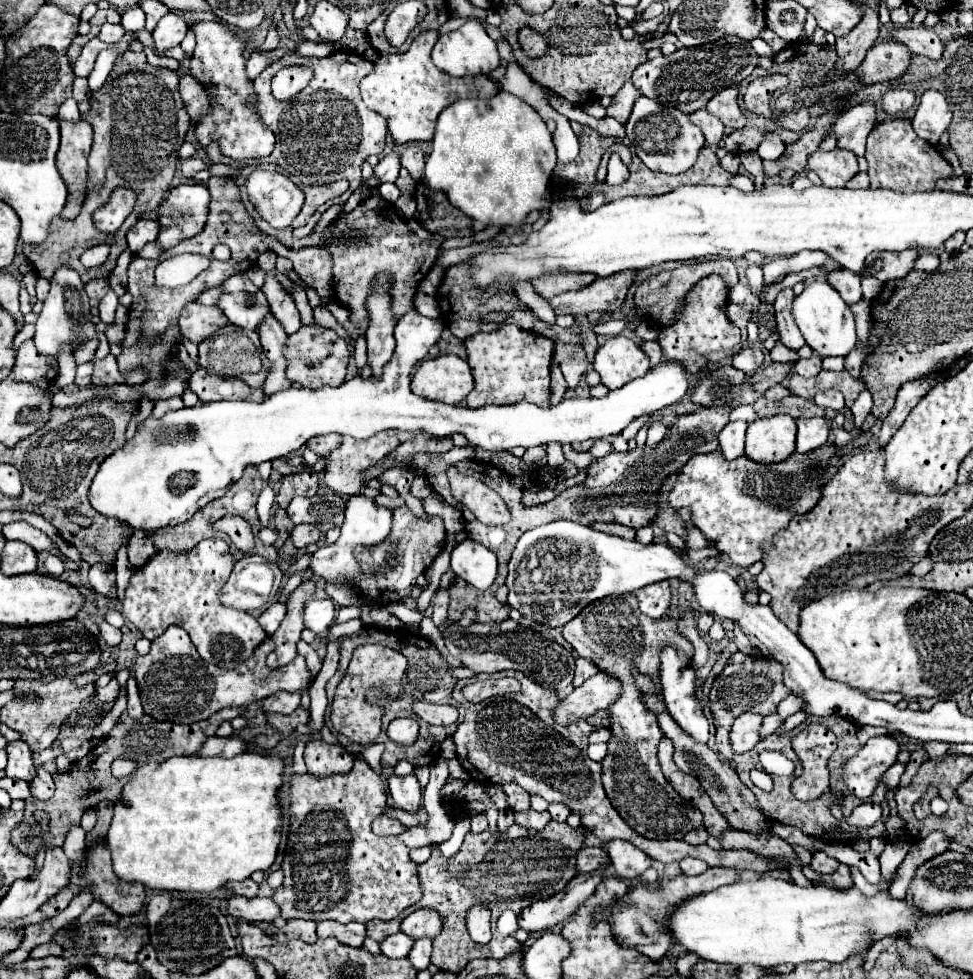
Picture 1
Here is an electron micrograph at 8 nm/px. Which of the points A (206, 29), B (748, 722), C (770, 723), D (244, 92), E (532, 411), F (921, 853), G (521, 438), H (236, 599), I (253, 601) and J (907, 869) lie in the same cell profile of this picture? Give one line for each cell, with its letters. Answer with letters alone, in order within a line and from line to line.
A D
B
C
E G
F J
H I

